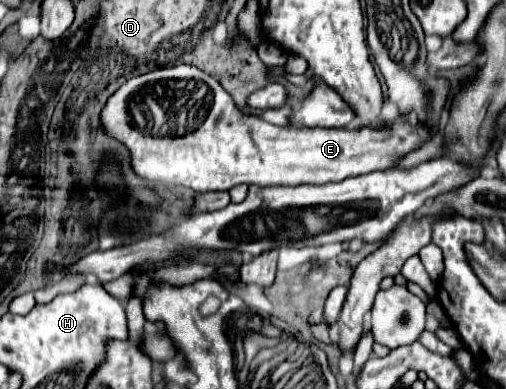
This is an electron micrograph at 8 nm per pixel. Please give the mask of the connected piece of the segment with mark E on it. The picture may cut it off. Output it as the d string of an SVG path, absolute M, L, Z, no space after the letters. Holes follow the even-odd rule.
M190 64L156 68L146 74L126 80L108 100L102 110L102 126L108 136L124 142L132 154L132 168L138 176L150 182L180 184L196 192L230 190L238 184L256 186L298 186L298 184L328 184L342 182L352 176L362 176L374 170L398 166L410 152L428 142L428 126L400 118L378 128L294 128L276 126L260 116L242 114L230 94L206 72ZM154 102L166 112L166 118L154 116Z

